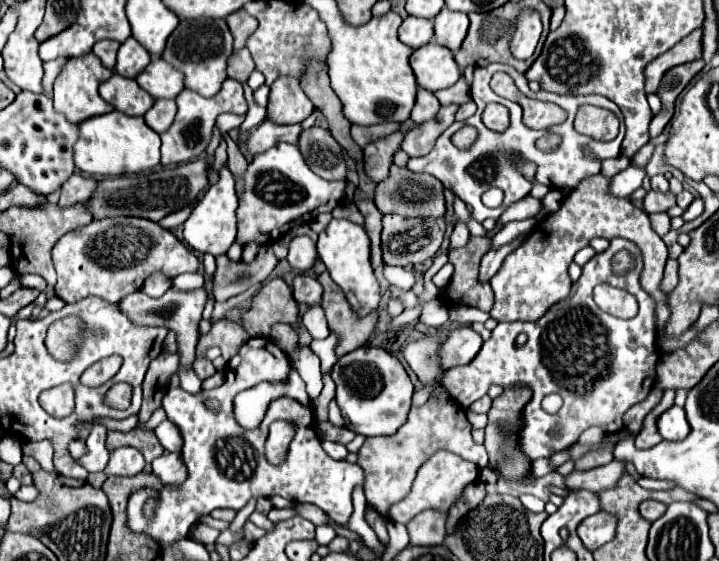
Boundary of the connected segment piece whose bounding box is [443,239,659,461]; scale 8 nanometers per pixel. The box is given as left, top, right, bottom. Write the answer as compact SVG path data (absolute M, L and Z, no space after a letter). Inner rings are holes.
M611 239L611 247L609 247L605 253L597 253L597 255L595 255L595 257L583 267L583 275L579 277L577 293L569 299L569 309L549 309L549 311L547 311L541 319L537 319L537 321L499 323L499 325L491 331L489 341L483 343L481 351L475 355L475 359L473 359L469 365L461 365L461 367L449 369L449 371L445 373L445 377L443 377L443 385L445 385L445 389L449 391L449 395L451 395L457 403L461 403L461 407L467 407L467 405L471 405L475 399L483 397L483 395L489 391L491 385L501 385L503 389L505 389L505 387L511 387L511 385L527 385L527 387L533 391L533 399L531 399L531 401L525 405L525 409L521 411L521 429L519 429L519 435L517 435L517 449L519 449L519 453L521 453L527 461L535 461L538 458L547 458L556 451L563 451L563 449L567 449L567 447L571 447L571 445L577 441L579 433L583 433L583 431L585 431L587 427L591 427L591 425L601 427L607 435L611 435L611 433L619 433L619 431L623 429L623 413L625 413L629 407L633 407L635 403L641 403L641 401L649 395L649 391L653 389L653 383L655 383L653 373L655 373L655 365L657 365L657 359L659 359L657 343L655 343L655 341L657 341L657 331L655 331L655 305L653 305L653 299L651 299L651 297L641 289L641 285L639 285L639 273L641 273L641 267L643 267L643 263L641 263L641 253L639 253L637 245L633 245L631 241L625 241L625 239ZM619 251L629 251L629 253L631 253L631 257L635 259L635 267L633 267L633 269L629 269L629 271L625 271L625 273L615 273L615 271L611 269L611 267L613 267L613 255L619 253ZM599 283L609 283L609 285L615 285L615 287L625 289L625 291L629 291L631 295L635 295L637 301L639 301L639 315L633 317L633 319L619 319L619 317L613 317L613 315L601 311L601 309L597 307L597 303L593 301L593 287L599 285ZM519 333L527 333L527 335L529 335L529 339L527 339L527 343L525 343L523 347L515 347L515 337L517 337ZM549 393L557 393L557 395L563 397L563 407L561 407L555 415L549 415L549 413L545 413L545 411L541 409L541 399L543 399L545 395L549 395ZM551 427L561 427L561 437L551 437L551 435L549 435Z

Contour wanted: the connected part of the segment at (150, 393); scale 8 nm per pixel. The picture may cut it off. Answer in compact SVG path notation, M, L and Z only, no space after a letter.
M161 351L159 357L151 361L145 381L143 381L143 405L139 411L139 423L147 423L151 413L159 407L157 397L155 397L159 377L163 377L163 381L169 381L169 377L177 371L177 367L179 367L179 353Z

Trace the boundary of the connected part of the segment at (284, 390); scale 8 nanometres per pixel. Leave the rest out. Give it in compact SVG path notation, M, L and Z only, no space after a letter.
M291 367L287 381L265 381L251 389L241 391L235 397L237 423L245 429L257 427L257 423L263 421L269 403L275 401L277 397L293 397L297 401L303 401L303 405L309 405L309 397L305 393L305 383L299 377L297 369Z

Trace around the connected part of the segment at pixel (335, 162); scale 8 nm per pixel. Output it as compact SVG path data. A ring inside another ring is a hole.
M323 127L305 129L299 137L299 151L303 153L309 169L323 179L345 179L347 167L341 145Z

